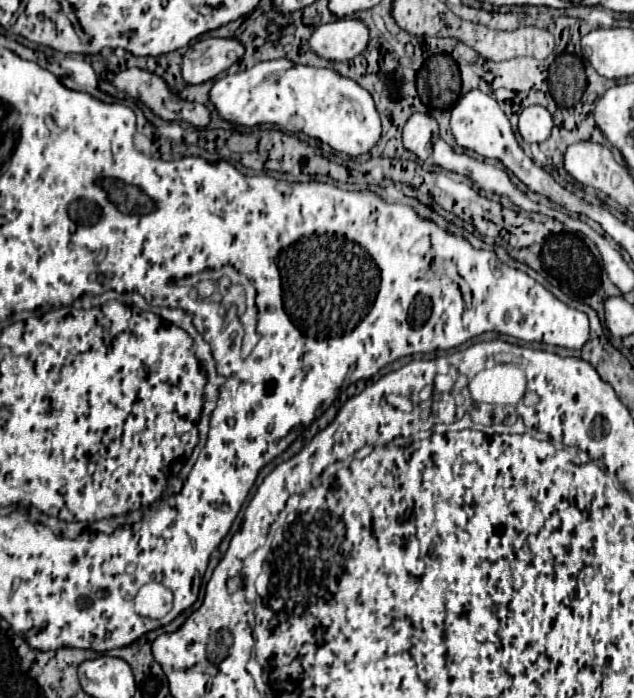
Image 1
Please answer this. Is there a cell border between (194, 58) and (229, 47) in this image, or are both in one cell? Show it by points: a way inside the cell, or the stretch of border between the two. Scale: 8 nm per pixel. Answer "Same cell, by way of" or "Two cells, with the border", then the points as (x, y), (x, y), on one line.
Same cell, by way of (211, 52)

